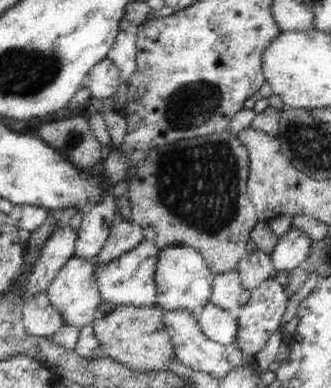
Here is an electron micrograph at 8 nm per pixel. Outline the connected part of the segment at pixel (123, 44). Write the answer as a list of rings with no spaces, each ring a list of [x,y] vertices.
[[[123,19],[119,34],[109,50],[108,58],[120,70],[120,80],[128,84],[130,76],[137,70],[137,34],[139,26]]]

